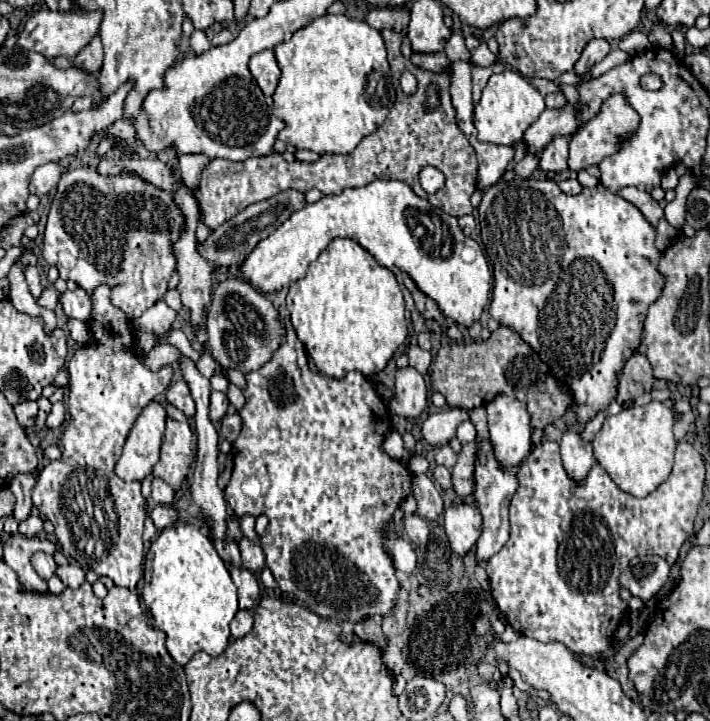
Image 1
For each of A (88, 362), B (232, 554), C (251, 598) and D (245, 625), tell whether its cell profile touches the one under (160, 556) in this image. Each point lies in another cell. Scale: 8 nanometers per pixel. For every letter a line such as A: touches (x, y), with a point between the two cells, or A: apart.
A: touches (143, 561)
B: touches (218, 552)
C: touches (234, 584)
D: touches (230, 623)

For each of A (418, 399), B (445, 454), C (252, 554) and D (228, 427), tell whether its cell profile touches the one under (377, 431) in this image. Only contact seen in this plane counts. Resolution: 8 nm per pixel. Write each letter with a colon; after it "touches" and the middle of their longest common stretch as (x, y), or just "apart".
A: touches (387, 410)
B: apart
C: touches (263, 551)
D: touches (241, 428)

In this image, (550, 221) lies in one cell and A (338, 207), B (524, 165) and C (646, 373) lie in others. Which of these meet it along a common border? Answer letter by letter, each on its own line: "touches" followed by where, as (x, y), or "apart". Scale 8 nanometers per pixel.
A: touches (491, 273)
B: touches (525, 178)
C: touches (620, 373)

